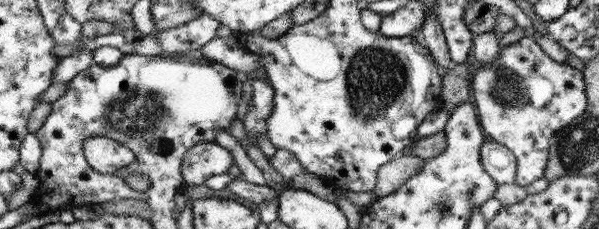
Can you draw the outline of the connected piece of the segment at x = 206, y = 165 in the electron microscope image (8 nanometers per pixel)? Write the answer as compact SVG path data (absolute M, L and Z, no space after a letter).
M213 140L195 144L189 148L189 151L184 155L184 159L181 162L181 174L183 174L185 184L193 183L196 185L195 187L199 187L204 185L205 178L227 173L229 167L235 164L233 153Z

